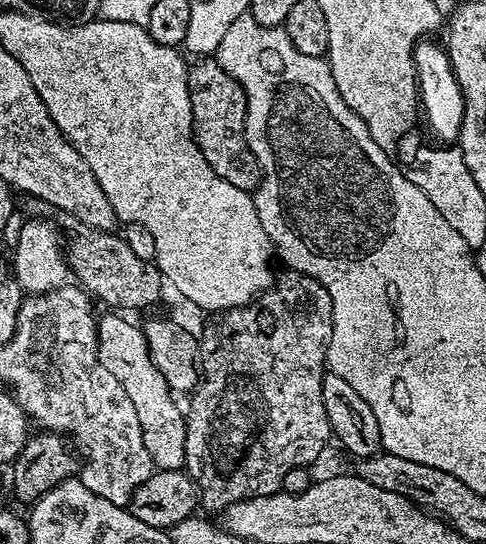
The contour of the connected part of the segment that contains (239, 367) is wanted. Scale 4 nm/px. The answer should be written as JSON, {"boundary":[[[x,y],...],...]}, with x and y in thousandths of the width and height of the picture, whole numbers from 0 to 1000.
{"boundary":[[[615,498],[582,500],[512,561],[455,574],[457,588],[440,608],[457,618],[426,653],[422,647],[420,695],[389,728],[391,750],[379,756],[381,864],[407,890],[414,930],[442,943],[529,910],[574,908],[593,862],[636,860],[683,807],[663,721],[663,693],[675,675],[671,642],[683,627],[683,546],[658,517]]]}

